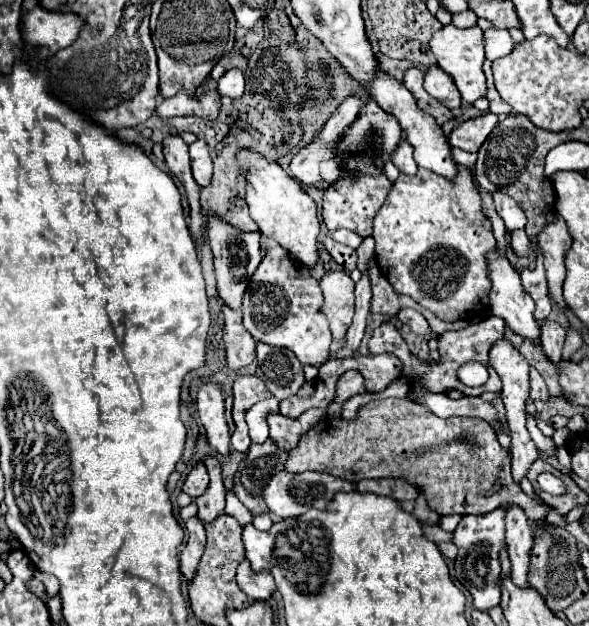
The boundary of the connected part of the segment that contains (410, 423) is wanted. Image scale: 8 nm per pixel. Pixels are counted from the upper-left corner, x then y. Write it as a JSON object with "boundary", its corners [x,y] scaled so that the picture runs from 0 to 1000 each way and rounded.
{"boundary":[[[655,636],[655,639],[632,639],[611,649],[601,671],[584,668],[547,668],[537,681],[530,681],[513,700],[492,732],[486,738],[489,754],[520,754],[540,751],[570,757],[574,764],[587,764],[598,773],[618,764],[686,764],[693,773],[716,783],[723,792],[727,808],[744,821],[825,821],[856,805],[883,808],[893,824],[907,834],[930,821],[927,805],[907,802],[900,792],[886,786],[879,773],[873,773],[866,760],[866,719],[852,716],[842,703],[839,687],[812,668],[744,668],[723,649],[703,645],[693,636]]]}

